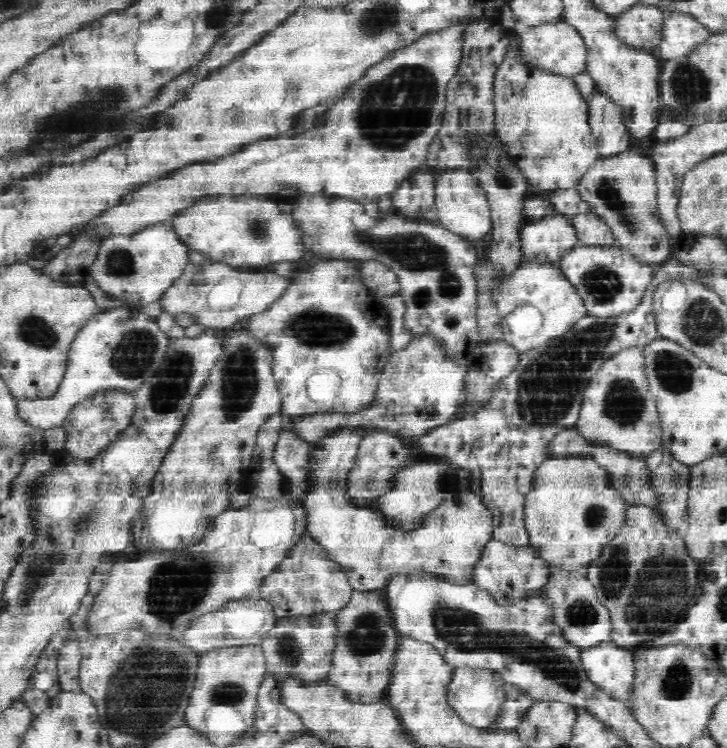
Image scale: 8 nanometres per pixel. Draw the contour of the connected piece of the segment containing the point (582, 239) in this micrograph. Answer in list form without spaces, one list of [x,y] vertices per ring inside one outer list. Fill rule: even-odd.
[[[594,212],[575,215],[573,223],[577,228],[580,245],[612,246],[616,242],[611,226]]]

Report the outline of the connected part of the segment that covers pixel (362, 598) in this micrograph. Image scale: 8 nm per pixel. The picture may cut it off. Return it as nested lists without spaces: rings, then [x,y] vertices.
[[[352,590],[352,596],[344,608],[334,613],[336,632],[334,632],[334,652],[330,674],[326,676],[332,686],[347,692],[350,700],[370,702],[378,700],[391,682],[392,666],[396,646],[400,644],[394,620],[384,602],[380,590],[360,592]]]

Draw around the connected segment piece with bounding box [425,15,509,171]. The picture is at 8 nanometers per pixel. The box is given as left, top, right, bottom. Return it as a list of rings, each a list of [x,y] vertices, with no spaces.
[[[498,15],[478,18],[462,28],[461,60],[458,71],[446,86],[446,104],[440,118],[440,128],[426,150],[425,164],[436,170],[466,169],[470,161],[464,155],[462,142],[476,132],[490,132],[495,128],[494,79],[508,46],[509,29],[501,25]]]

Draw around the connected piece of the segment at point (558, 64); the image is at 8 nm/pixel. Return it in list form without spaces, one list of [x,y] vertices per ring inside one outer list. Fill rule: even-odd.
[[[560,20],[527,28],[521,32],[521,49],[526,61],[548,72],[573,77],[579,72],[587,71],[588,47],[578,29],[568,21]]]

